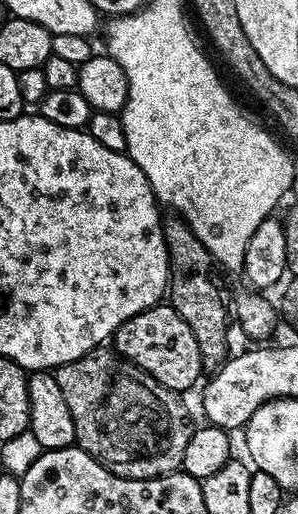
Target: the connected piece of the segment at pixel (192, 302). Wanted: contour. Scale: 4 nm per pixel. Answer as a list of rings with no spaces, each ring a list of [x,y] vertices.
[[[170,211],[163,216],[162,234],[166,250],[170,256],[170,283],[168,303],[192,327],[196,343],[202,352],[202,367],[214,371],[227,360],[226,353],[226,301],[222,298],[222,289],[217,285],[219,270],[214,256],[196,239],[196,231],[188,227],[184,218]]]

